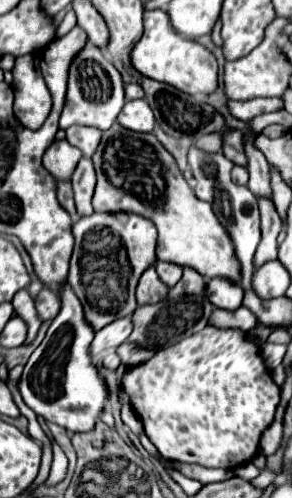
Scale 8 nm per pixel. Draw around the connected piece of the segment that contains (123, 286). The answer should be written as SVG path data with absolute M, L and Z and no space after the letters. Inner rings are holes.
M93 212L91 216L81 216L73 224L73 236L75 236L75 248L71 256L67 284L73 288L73 292L81 300L87 322L93 326L93 330L97 330L117 318L131 316L137 308L137 302L135 302L137 280L145 272L145 268L149 268L157 260L155 258L155 242L157 242L155 224L145 216L139 216L133 212Z

